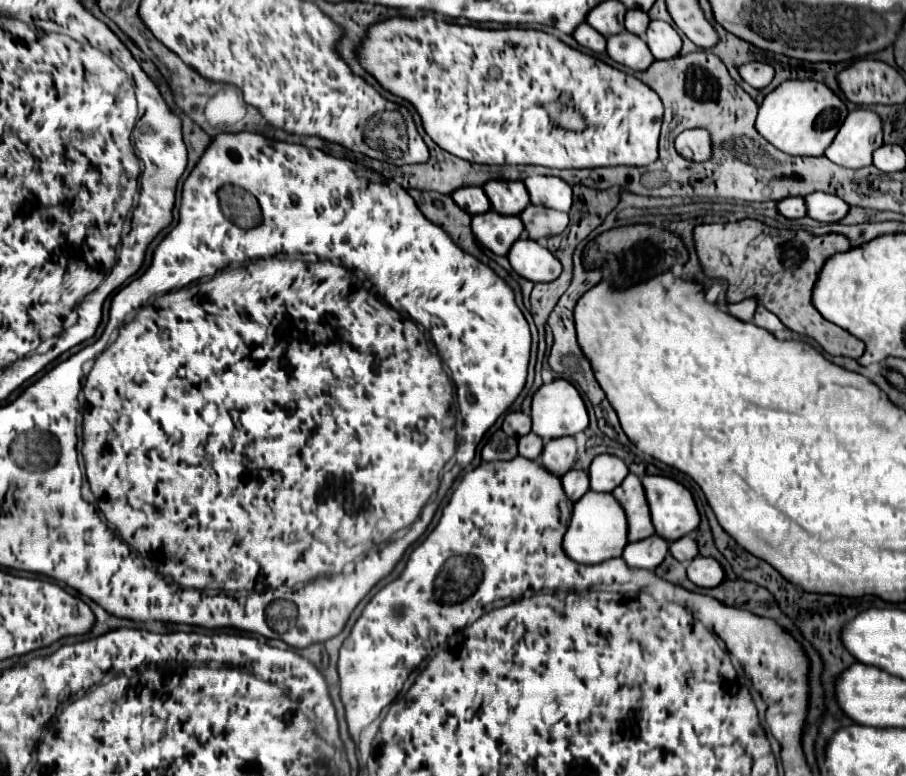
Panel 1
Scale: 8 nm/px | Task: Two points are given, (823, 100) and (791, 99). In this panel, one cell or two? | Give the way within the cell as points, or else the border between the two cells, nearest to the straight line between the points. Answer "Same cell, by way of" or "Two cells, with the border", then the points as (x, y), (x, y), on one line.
Same cell, by way of (808, 108)

